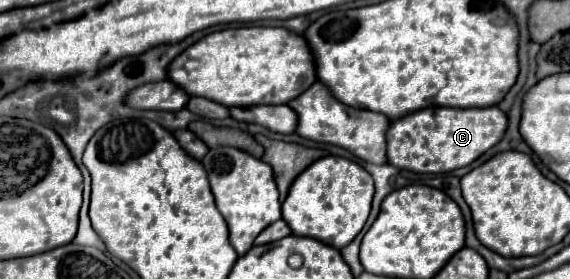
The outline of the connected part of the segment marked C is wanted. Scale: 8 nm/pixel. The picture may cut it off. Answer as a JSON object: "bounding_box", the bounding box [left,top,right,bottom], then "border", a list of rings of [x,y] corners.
{"bounding_box":[387,106,507,174],"border":[[[497,106],[491,108],[425,108],[417,110],[401,120],[395,120],[387,132],[387,158],[389,164],[405,168],[417,174],[445,174],[457,168],[463,168],[493,148],[507,128],[507,116]]]}

